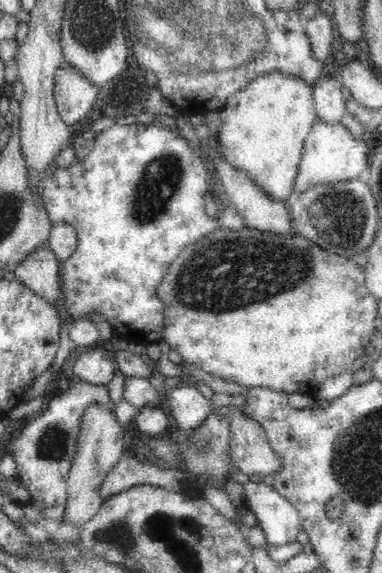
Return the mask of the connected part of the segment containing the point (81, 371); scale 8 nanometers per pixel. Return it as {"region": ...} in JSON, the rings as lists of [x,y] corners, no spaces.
{"region":[[[103,344],[92,346],[77,357],[73,377],[95,386],[107,385],[115,371],[112,362],[110,350]]]}

